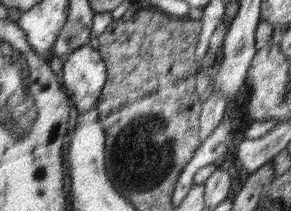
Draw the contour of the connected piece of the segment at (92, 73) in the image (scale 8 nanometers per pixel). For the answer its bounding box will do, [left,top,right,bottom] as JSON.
[62,43,107,113]

